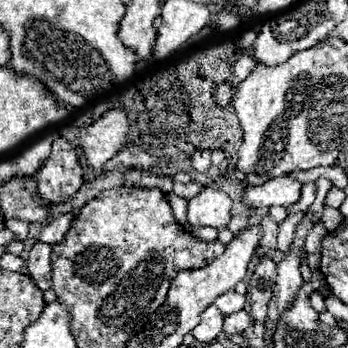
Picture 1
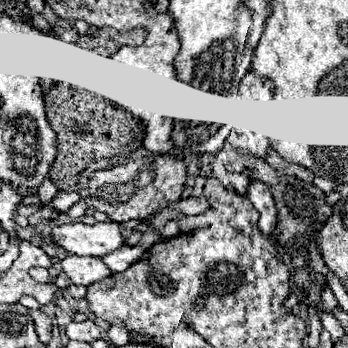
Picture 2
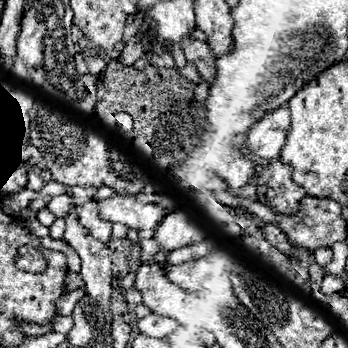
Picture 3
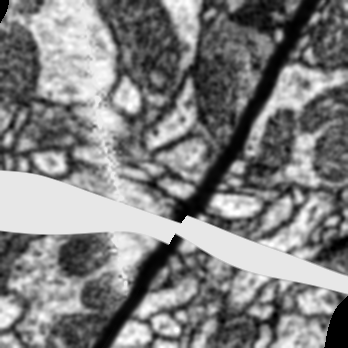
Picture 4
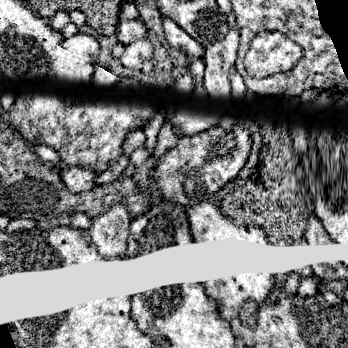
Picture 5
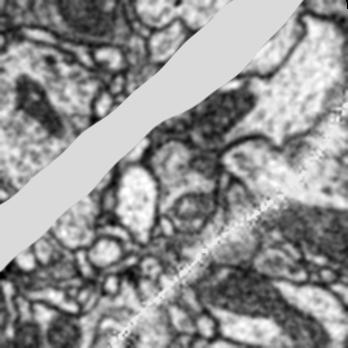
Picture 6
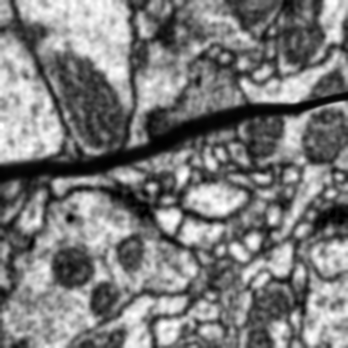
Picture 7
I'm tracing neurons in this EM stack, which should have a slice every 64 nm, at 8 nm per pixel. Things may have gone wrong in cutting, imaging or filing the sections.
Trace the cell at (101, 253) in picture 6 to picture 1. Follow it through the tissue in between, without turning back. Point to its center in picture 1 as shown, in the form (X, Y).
(210, 208)

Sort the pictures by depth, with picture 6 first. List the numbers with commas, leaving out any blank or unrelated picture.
6, 5, 2, 7, 4, 3, 1

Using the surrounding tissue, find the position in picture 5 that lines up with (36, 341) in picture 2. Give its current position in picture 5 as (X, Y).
(177, 15)

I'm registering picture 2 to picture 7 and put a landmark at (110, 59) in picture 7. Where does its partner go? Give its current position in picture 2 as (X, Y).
(199, 27)

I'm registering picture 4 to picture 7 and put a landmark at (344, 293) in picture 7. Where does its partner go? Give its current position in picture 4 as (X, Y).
(317, 334)

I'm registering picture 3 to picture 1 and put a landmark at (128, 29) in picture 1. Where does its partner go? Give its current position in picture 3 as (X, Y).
(228, 43)

